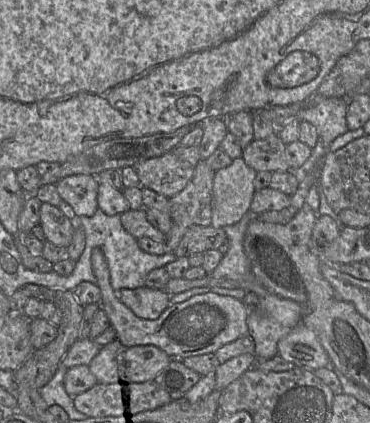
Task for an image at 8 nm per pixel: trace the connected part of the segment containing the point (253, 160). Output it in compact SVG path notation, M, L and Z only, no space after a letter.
M274 133L263 140L252 140L242 150L241 158L256 172L292 172L285 149L286 145Z

